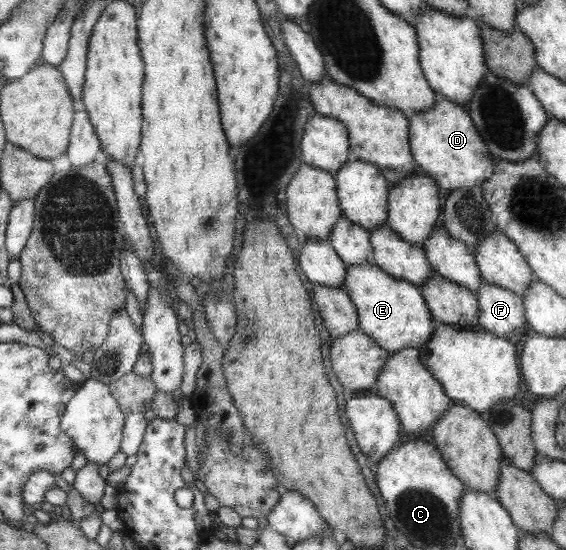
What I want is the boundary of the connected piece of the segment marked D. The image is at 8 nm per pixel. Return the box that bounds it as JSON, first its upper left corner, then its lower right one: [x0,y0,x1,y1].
[408,95,495,192]

